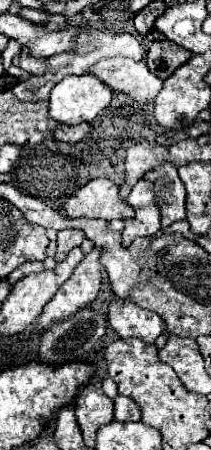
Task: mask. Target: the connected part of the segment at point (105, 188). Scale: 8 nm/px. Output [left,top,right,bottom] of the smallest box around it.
[64,179,134,219]

